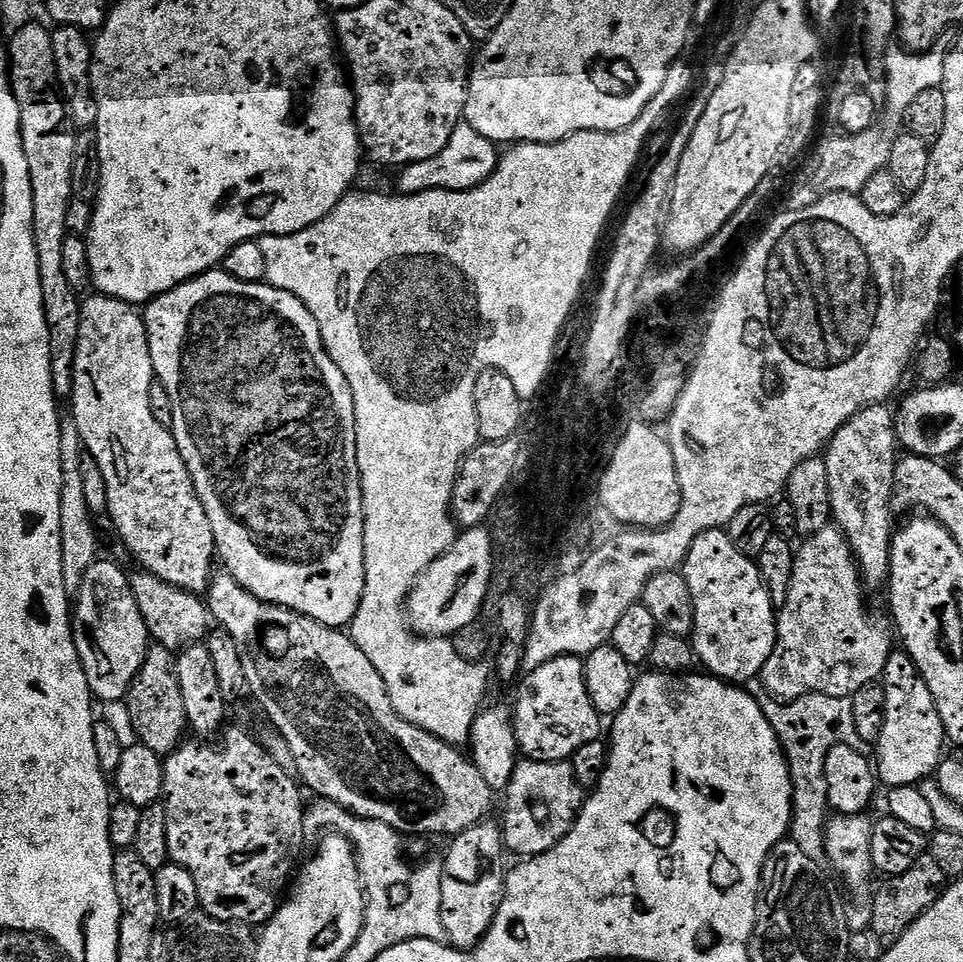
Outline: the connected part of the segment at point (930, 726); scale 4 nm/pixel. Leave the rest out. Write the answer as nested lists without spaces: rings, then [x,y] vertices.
[[[896,650],[888,657],[882,683],[886,693],[886,710],[884,725],[874,745],[874,767],[879,783],[888,784],[889,789],[919,785],[935,773],[945,755],[946,737],[938,706],[928,683],[907,651]]]

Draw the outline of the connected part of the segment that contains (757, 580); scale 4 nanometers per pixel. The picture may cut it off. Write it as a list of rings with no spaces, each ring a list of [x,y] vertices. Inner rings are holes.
[[[713,530],[710,532],[703,532],[698,539],[690,546],[687,558],[684,559],[682,565],[682,574],[686,578],[686,582],[690,586],[690,594],[693,602],[693,628],[690,635],[690,643],[695,659],[700,660],[705,664],[707,671],[721,679],[729,682],[744,682],[740,680],[752,680],[761,675],[766,666],[766,662],[770,658],[770,654],[776,645],[776,617],[778,615],[777,605],[772,602],[772,595],[769,594],[767,586],[764,585],[764,579],[760,573],[760,565],[749,553],[743,552],[737,544],[732,540],[724,530]]]

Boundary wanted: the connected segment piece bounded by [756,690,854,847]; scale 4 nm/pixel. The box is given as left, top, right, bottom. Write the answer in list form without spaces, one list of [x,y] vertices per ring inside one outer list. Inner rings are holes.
[[[760,692],[756,696],[759,705],[762,706],[763,713],[766,714],[789,759],[793,788],[790,836],[797,845],[805,847],[823,839],[830,810],[826,762],[830,750],[839,741],[844,728],[854,728],[853,700],[851,697],[832,696],[824,692],[808,692],[791,699],[789,706],[784,706],[776,702],[776,698],[770,692]]]

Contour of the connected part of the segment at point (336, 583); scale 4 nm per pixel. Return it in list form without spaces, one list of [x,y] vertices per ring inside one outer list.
[[[223,270],[193,276],[191,280],[185,280],[177,288],[171,288],[161,296],[149,299],[147,303],[148,309],[143,309],[142,315],[148,331],[156,380],[168,388],[176,388],[180,395],[180,412],[184,415],[184,424],[196,447],[196,457],[190,460],[192,481],[196,484],[196,493],[210,518],[216,551],[219,559],[224,559],[223,567],[258,600],[290,608],[302,616],[314,618],[328,628],[340,630],[351,625],[352,619],[358,614],[367,580],[364,561],[364,483],[358,466],[356,406],[348,379],[324,345],[314,314],[310,314],[308,307],[286,290],[275,288],[267,282],[242,282]]]

